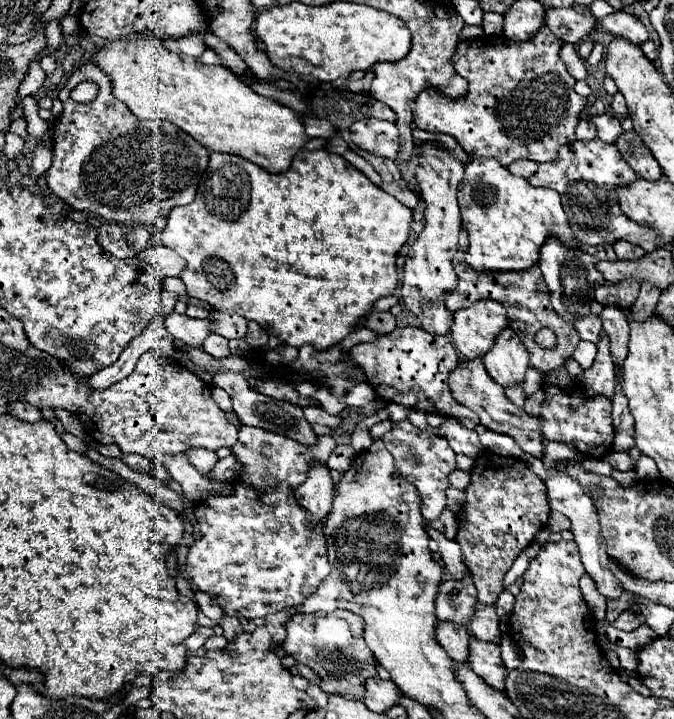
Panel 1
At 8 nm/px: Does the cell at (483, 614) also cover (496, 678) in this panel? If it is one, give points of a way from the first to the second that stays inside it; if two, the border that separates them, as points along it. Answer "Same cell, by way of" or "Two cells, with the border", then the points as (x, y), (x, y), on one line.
Two cells, with the border (470, 634), (474, 635), (475, 638), (484, 641), (499, 643)

